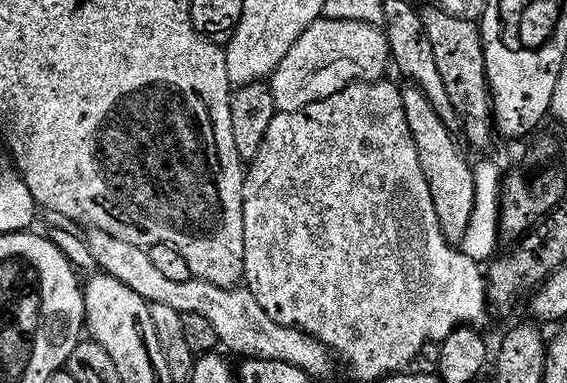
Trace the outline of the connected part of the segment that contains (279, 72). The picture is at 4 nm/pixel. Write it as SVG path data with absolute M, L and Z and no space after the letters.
M322 17L291 45L291 53L274 69L272 76L277 79L277 94L271 97L271 102L274 107L281 103L277 111L289 107L286 113L299 113L307 105L331 97L353 83L374 82L380 76L377 74L388 67L391 67L391 56L384 30L371 23Z

